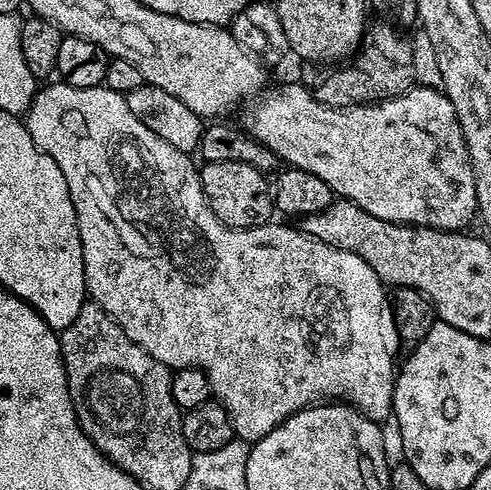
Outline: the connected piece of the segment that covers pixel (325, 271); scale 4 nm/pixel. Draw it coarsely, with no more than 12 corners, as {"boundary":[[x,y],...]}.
{"boundary":[[51,81],[86,293],[235,439],[394,408],[387,287]]}

